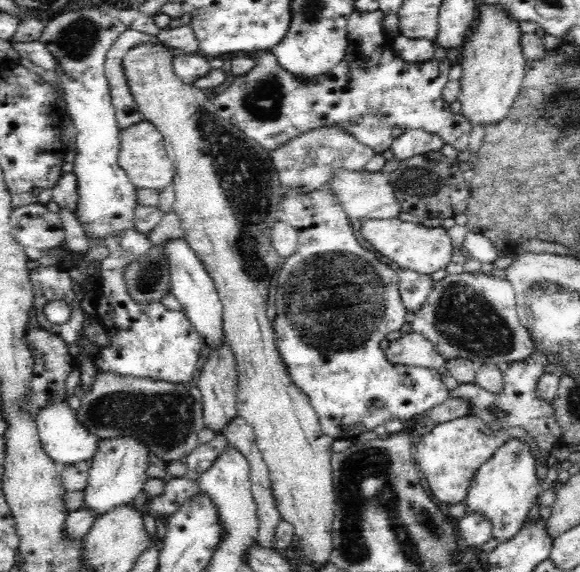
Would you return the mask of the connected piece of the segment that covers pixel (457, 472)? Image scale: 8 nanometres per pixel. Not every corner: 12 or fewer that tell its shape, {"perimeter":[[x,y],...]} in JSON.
{"perimeter":[[475,415],[435,427],[415,446],[427,490],[463,502],[500,447]]}

